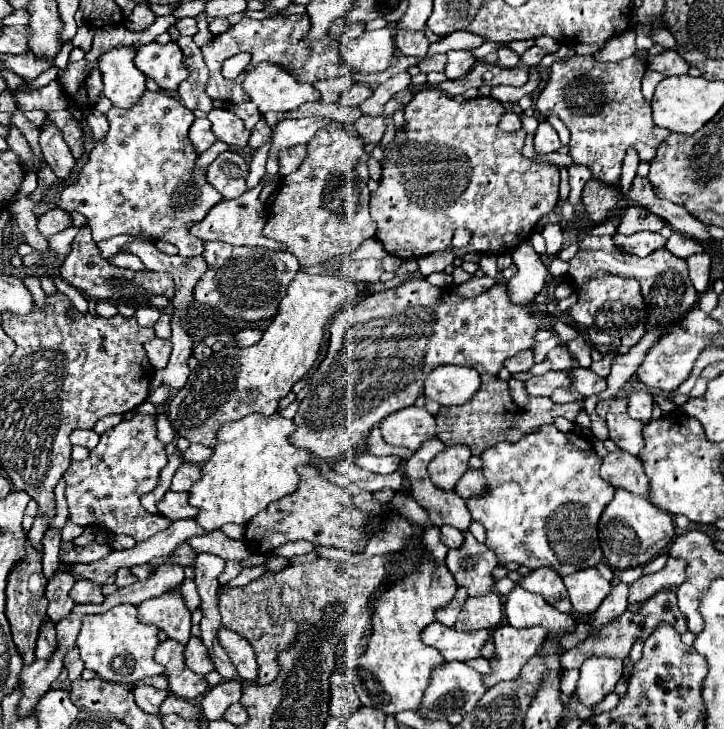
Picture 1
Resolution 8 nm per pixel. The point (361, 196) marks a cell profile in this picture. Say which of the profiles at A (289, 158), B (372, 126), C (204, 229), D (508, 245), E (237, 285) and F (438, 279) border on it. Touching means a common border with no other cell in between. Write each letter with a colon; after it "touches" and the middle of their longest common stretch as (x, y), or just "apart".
A: touches (300, 163)
B: touches (359, 133)
C: touches (268, 237)
D: touches (370, 215)
E: touches (294, 256)
F: apart

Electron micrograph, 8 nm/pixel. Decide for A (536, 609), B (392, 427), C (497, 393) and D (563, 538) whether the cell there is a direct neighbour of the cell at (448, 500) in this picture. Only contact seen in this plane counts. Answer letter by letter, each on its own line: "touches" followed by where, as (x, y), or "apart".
A: apart
B: touches (424, 443)
C: touches (441, 440)
D: touches (468, 510)

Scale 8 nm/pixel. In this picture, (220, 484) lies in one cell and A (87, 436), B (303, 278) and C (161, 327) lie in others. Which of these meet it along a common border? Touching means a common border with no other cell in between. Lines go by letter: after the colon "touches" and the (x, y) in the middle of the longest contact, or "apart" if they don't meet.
A: apart
B: touches (238, 419)
C: apart

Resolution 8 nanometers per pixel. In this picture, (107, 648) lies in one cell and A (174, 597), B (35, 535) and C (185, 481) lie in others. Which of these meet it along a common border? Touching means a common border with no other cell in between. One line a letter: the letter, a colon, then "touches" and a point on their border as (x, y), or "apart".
A: touches (144, 621)
B: apart
C: apart

